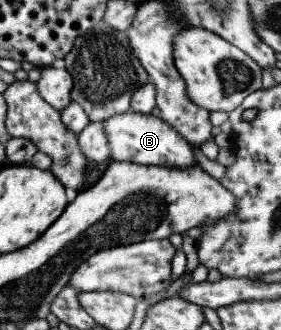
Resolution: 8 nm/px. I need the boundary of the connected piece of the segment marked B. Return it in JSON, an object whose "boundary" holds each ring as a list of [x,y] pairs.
{"boundary":[[[126,111],[101,122],[113,161],[138,165],[185,168],[197,164],[190,144],[171,126],[151,114]]]}

